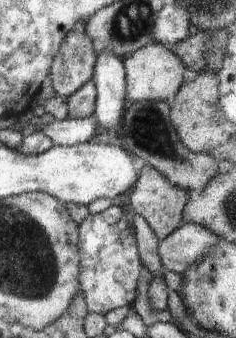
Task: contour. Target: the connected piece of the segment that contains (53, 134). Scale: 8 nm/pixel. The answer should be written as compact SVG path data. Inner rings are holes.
M93 117L89 118L56 118L50 123L37 127L46 137L49 137L56 146L71 146L88 142L97 133L100 133L100 125Z

